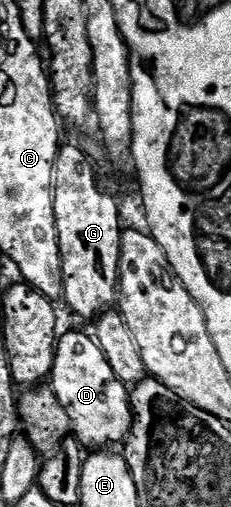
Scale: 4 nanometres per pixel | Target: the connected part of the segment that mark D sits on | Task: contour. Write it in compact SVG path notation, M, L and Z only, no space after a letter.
M64 331L57 339L54 354L54 370L49 380L58 401L69 414L72 433L82 445L89 448L105 448L113 442L122 443L131 430L132 410L128 385L123 384L110 369L105 354L90 333Z

